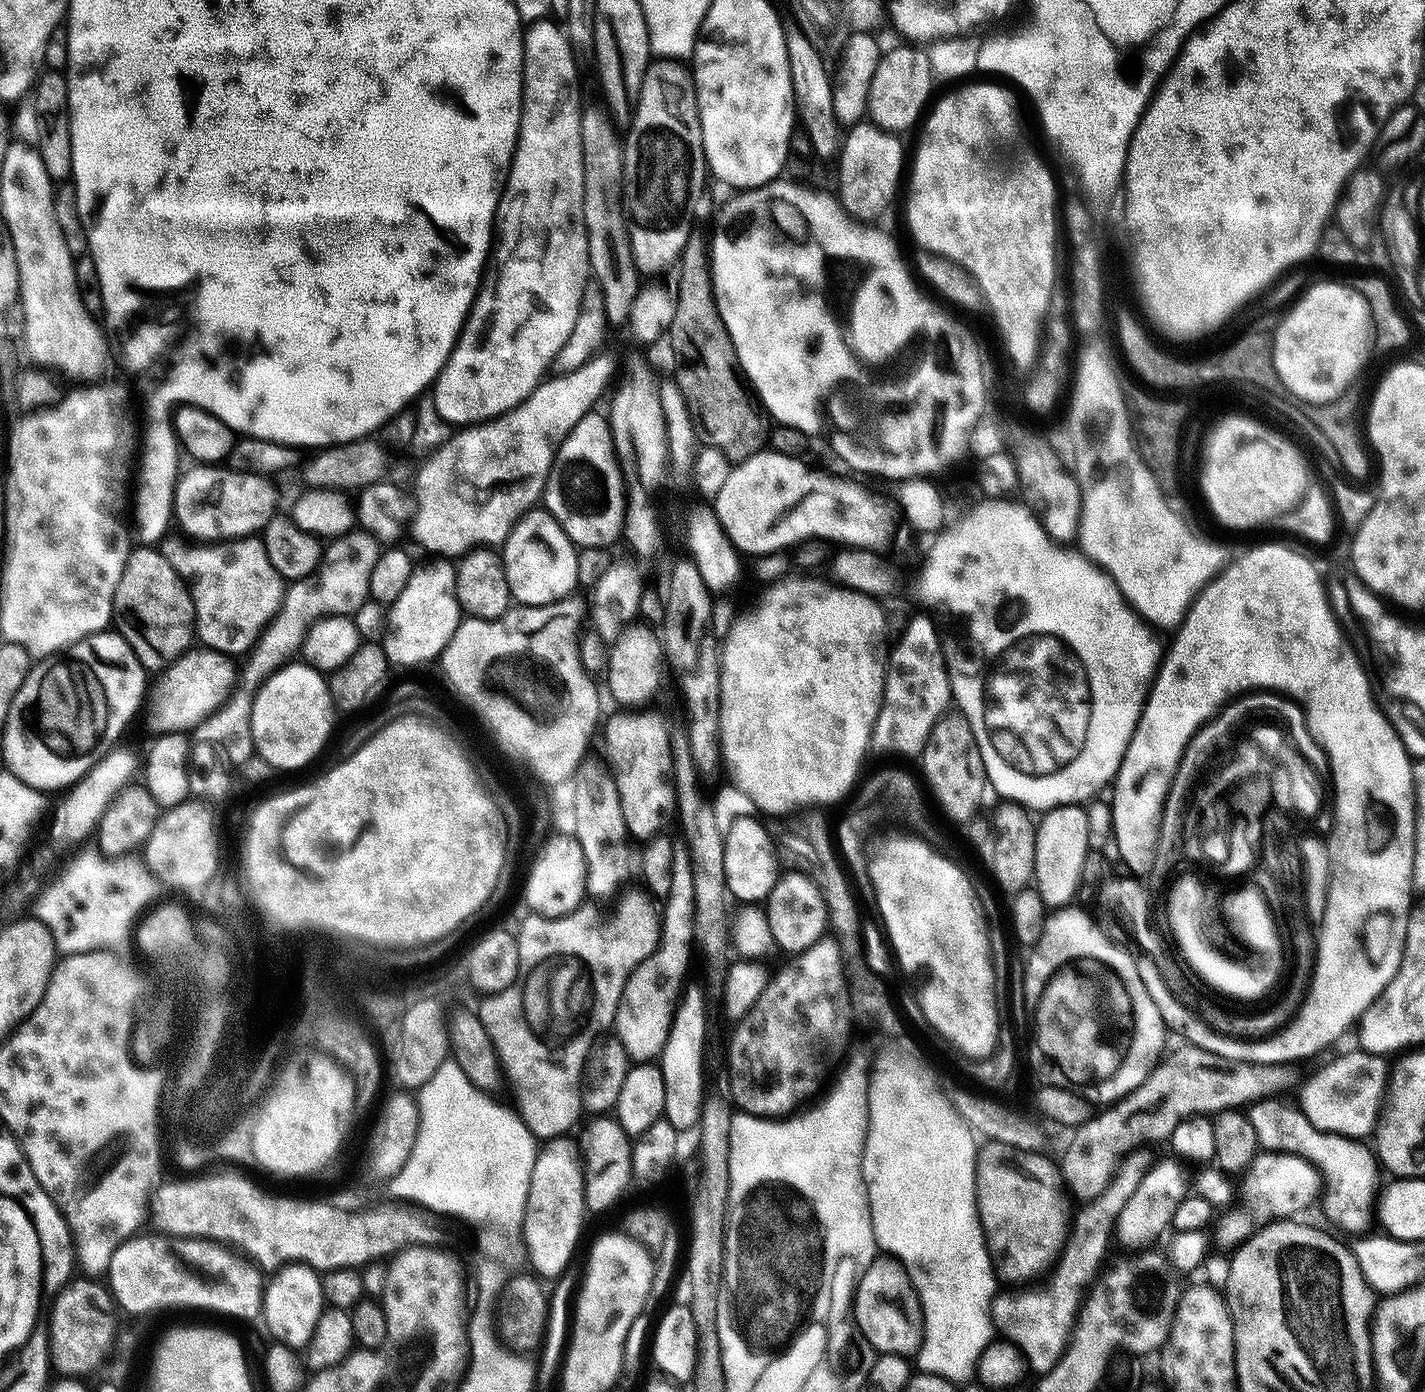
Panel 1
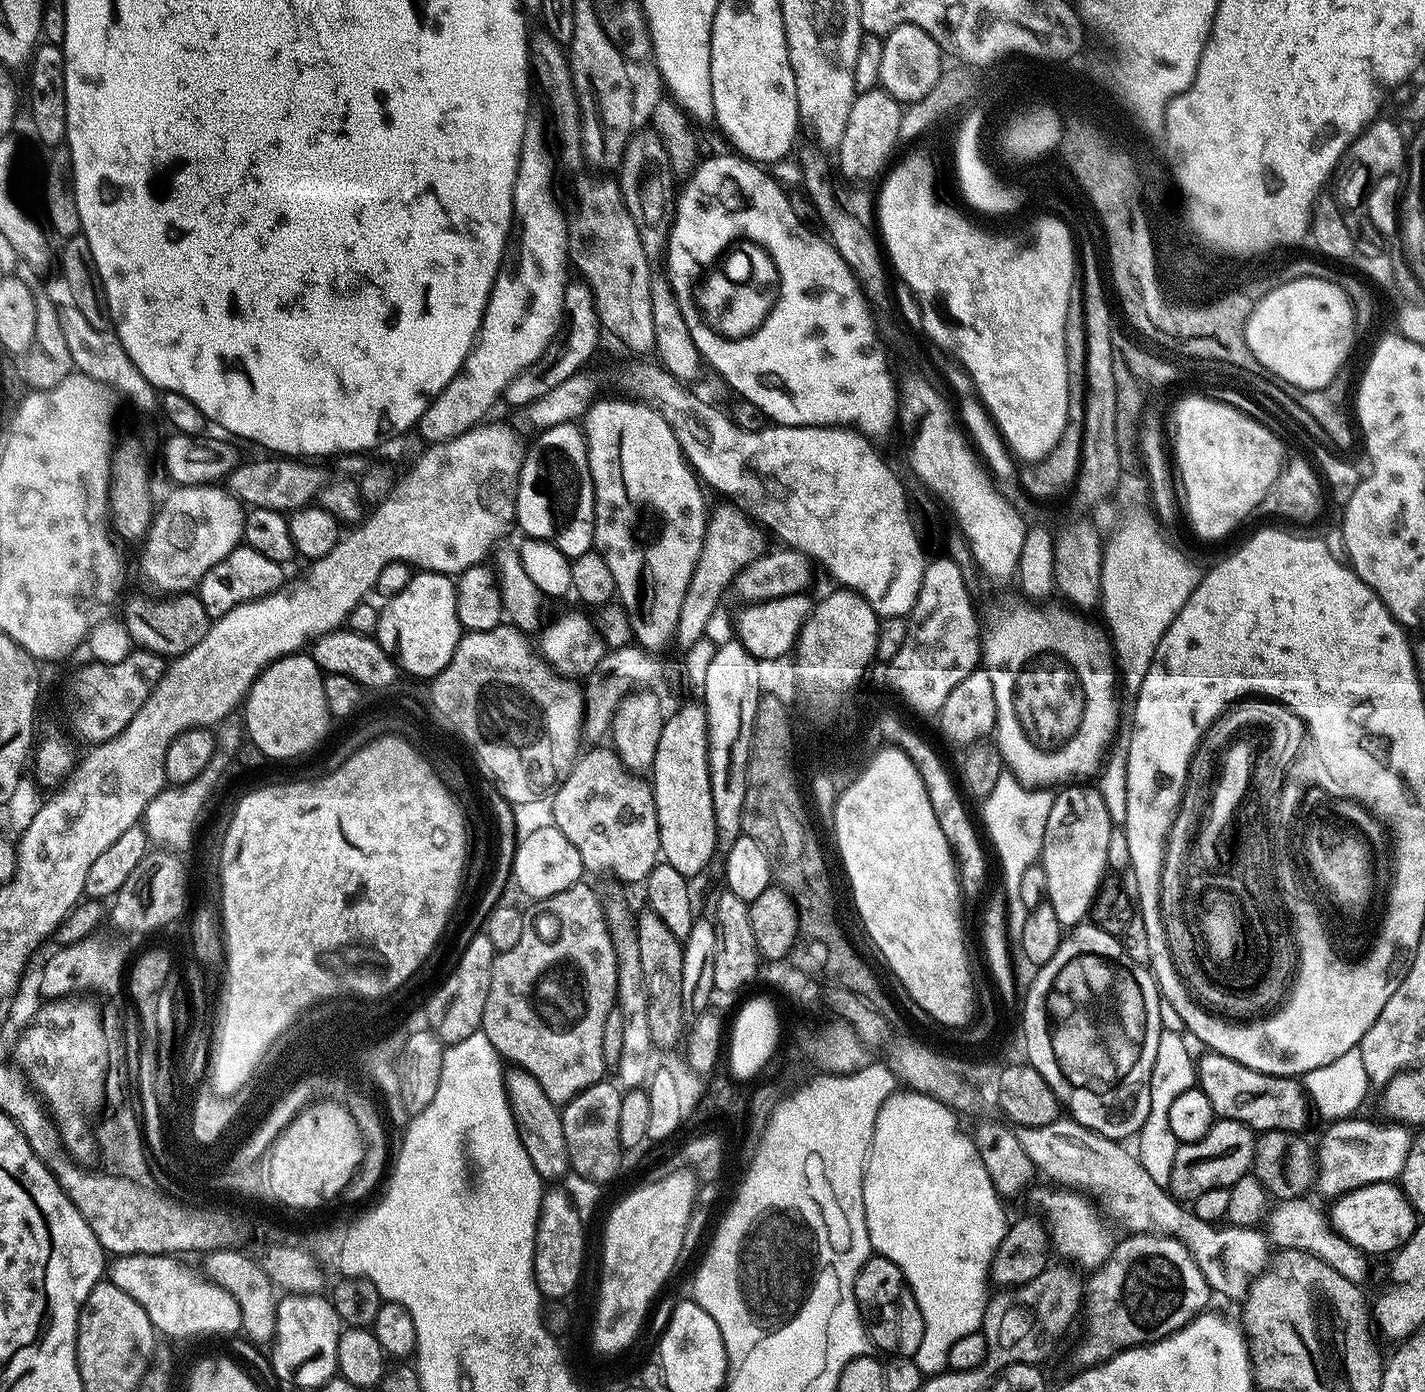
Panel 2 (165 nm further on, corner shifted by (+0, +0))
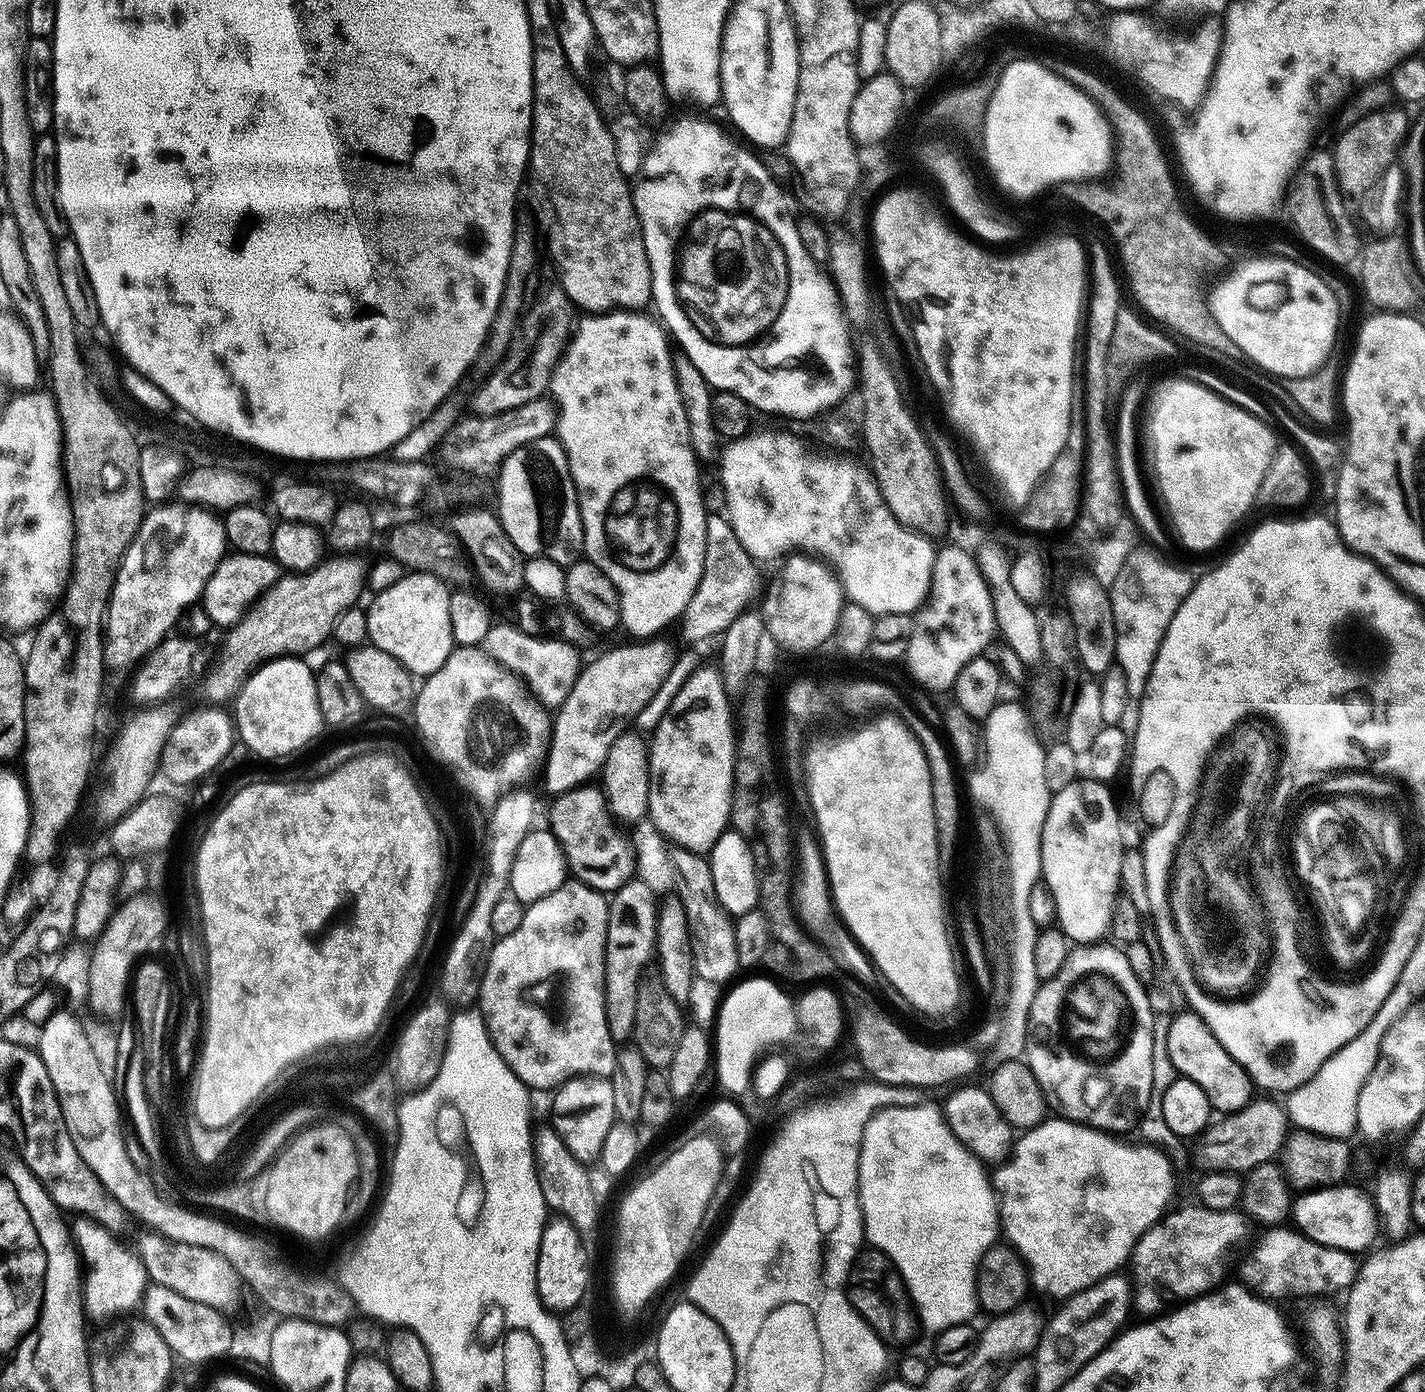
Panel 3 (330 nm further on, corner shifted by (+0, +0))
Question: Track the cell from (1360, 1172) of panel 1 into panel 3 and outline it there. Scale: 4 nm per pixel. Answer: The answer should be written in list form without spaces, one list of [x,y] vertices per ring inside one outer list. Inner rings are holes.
[[[1191,1010],[1175,1013],[1170,1022],[1169,1034],[1167,1035],[1167,1049],[1170,1060],[1173,1062],[1177,1074],[1190,1078],[1206,1093],[1206,1098],[1212,1103],[1217,1113],[1227,1114],[1238,1112],[1247,1106],[1248,1101],[1253,1099],[1254,1085],[1242,1066],[1226,1054],[1222,1042],[1214,1038],[1210,1026],[1198,1018],[1198,1014]]]

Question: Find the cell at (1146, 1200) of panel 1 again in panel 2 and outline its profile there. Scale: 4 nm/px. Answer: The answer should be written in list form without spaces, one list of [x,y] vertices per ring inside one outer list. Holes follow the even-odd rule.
[[[1217,1119],[1197,1143],[1180,1144],[1175,1151],[1168,1182],[1169,1192],[1176,1200],[1191,1202],[1206,1190],[1227,1188],[1249,1175],[1256,1145],[1253,1129],[1242,1122]]]

